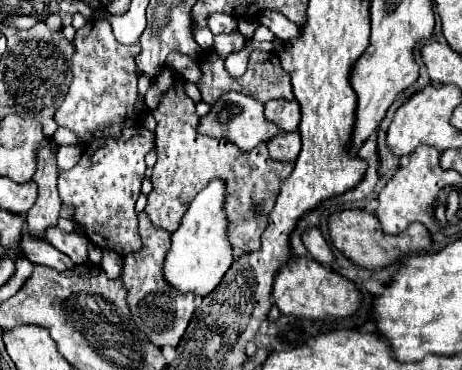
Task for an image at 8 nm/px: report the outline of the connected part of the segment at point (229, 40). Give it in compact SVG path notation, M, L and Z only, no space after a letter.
M237 33L235 35L217 35L213 49L221 59L227 59L229 53L241 51L245 47L245 41L247 39L243 35L237 35Z

